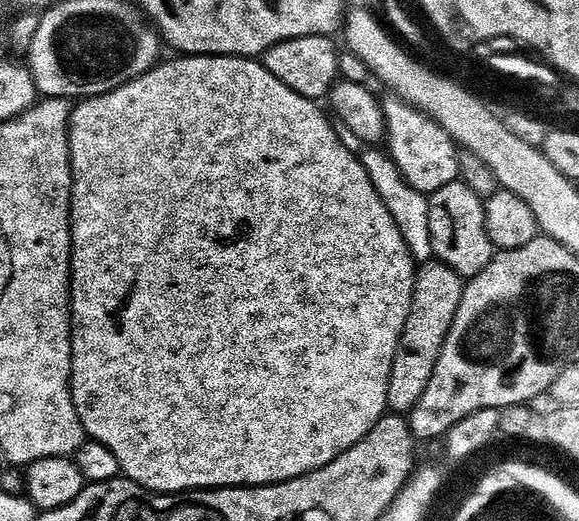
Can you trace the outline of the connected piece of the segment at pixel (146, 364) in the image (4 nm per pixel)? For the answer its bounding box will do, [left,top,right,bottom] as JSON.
[70,55,416,495]

